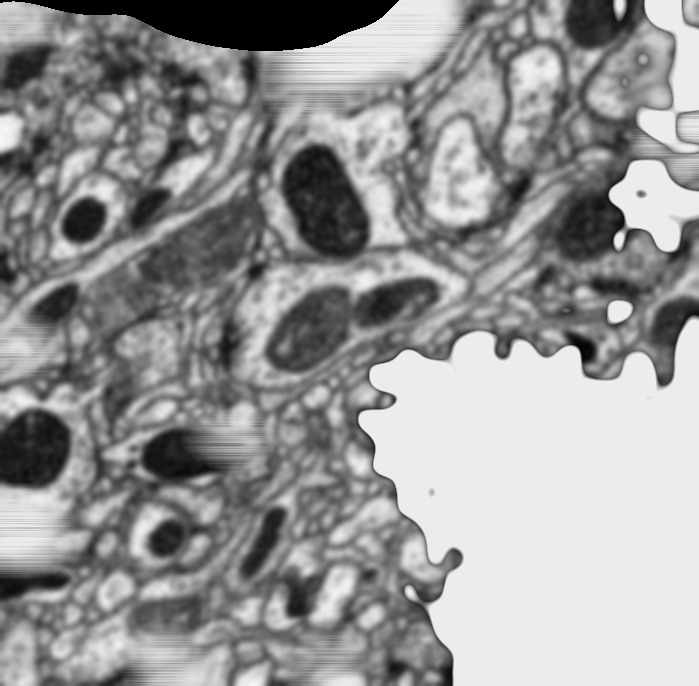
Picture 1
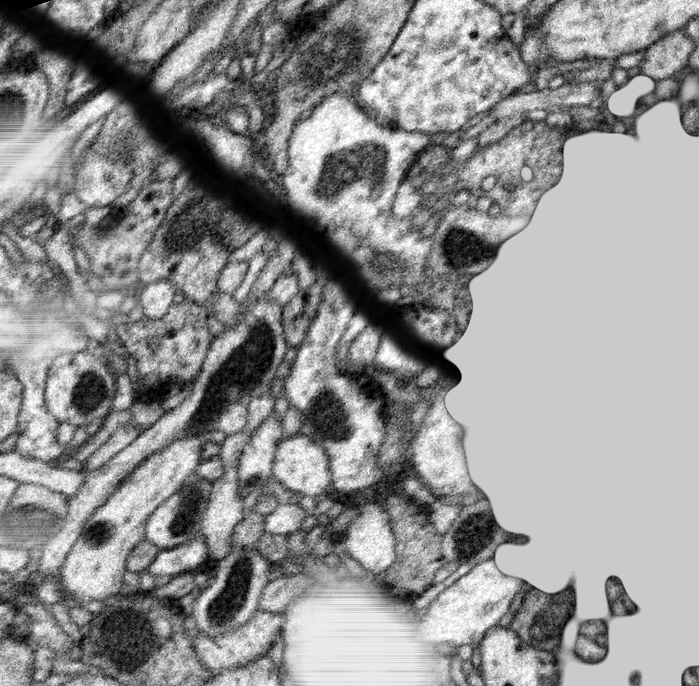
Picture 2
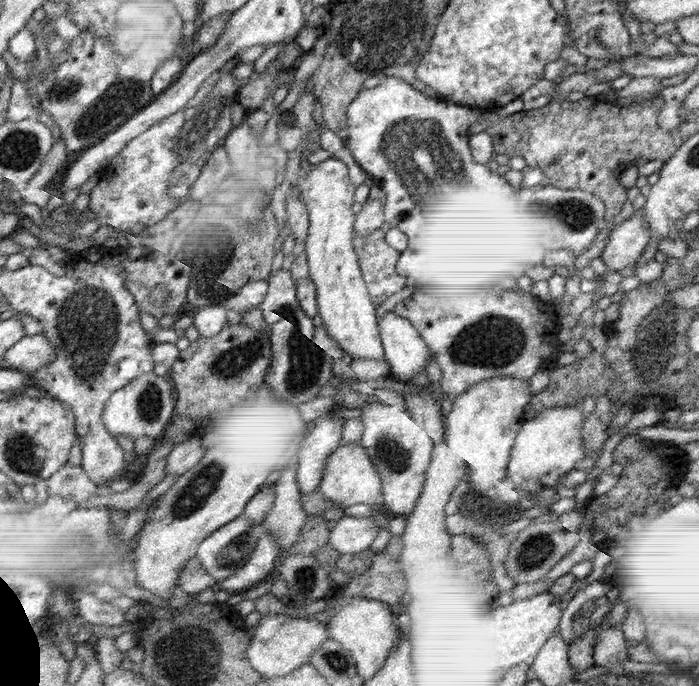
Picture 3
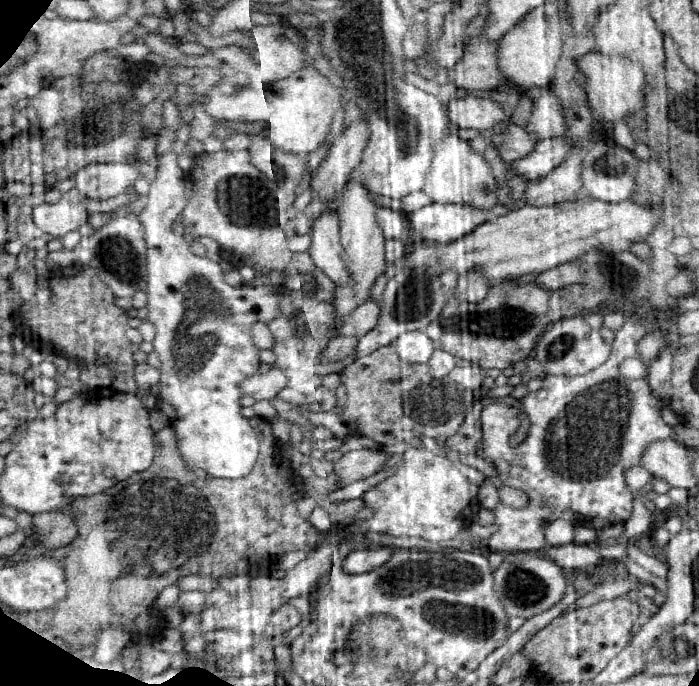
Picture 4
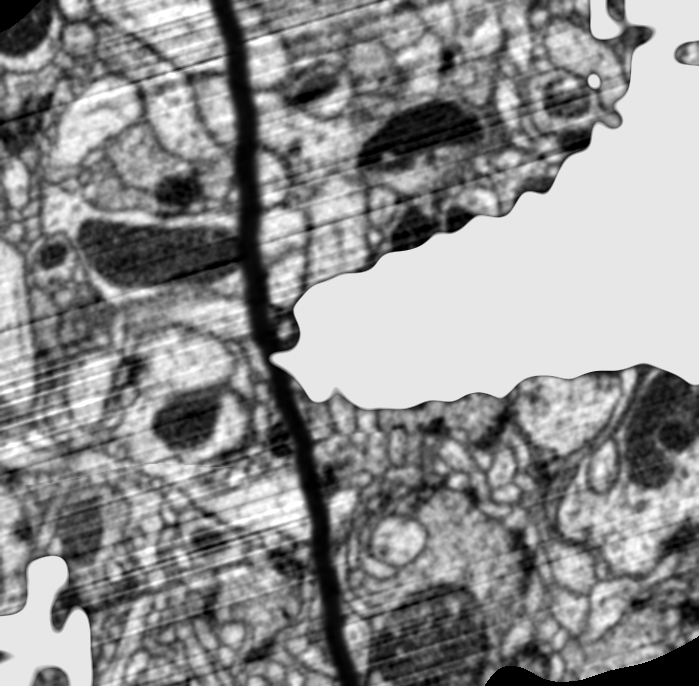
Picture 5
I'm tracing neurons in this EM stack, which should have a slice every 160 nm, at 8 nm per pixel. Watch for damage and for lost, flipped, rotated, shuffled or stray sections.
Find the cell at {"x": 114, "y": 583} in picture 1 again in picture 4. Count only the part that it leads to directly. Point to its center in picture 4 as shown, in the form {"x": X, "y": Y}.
{"x": 588, "y": 430}

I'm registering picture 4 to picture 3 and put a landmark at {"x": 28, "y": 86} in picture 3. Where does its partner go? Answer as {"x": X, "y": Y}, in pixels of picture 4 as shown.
{"x": 485, "y": 641}

